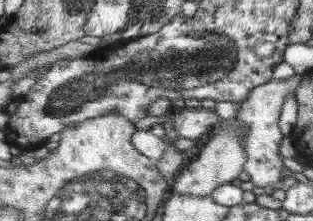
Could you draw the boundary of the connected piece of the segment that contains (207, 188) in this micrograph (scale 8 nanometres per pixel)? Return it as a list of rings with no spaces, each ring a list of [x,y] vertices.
[[[221,131],[214,134],[196,160],[184,163],[174,183],[173,194],[210,196],[223,184],[234,182],[242,174],[242,170],[245,170],[247,162],[247,146],[243,141],[242,131]]]

